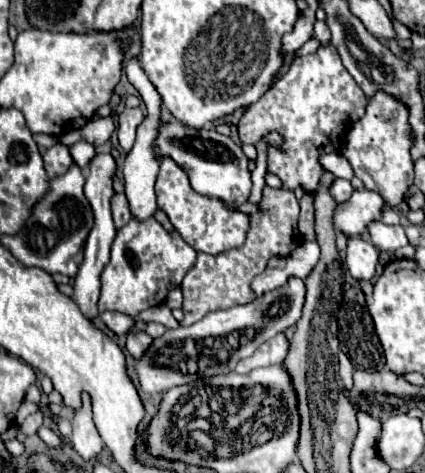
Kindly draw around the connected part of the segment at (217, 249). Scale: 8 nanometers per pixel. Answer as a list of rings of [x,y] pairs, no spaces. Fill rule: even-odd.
[[[168,157],[160,161],[160,175],[156,181],[156,197],[158,197],[158,207],[166,211],[174,229],[180,231],[182,239],[196,251],[218,255],[222,251],[240,247],[246,239],[248,215],[238,213],[238,211],[228,211],[222,201],[198,195],[190,187],[188,175]]]

